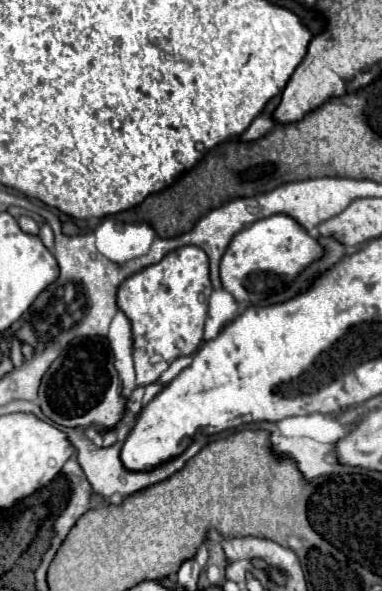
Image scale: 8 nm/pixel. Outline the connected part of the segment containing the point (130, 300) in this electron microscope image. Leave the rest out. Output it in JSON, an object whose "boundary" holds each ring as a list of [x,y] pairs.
{"boundary":[[[193,245],[179,247],[159,263],[125,279],[117,293],[117,305],[133,325],[133,359],[139,387],[153,383],[177,357],[197,351],[203,339],[211,291],[209,259],[203,249]]]}

